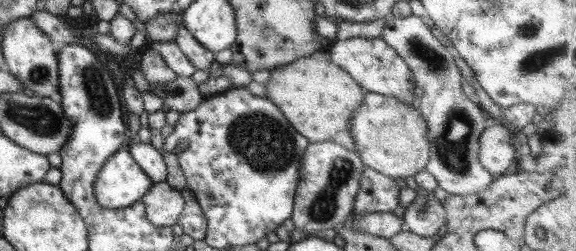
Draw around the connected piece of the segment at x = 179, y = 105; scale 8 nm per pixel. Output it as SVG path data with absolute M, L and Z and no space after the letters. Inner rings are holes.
M177 77L173 82L163 85L150 85L147 92L163 99L163 110L193 111L204 100L191 77Z

